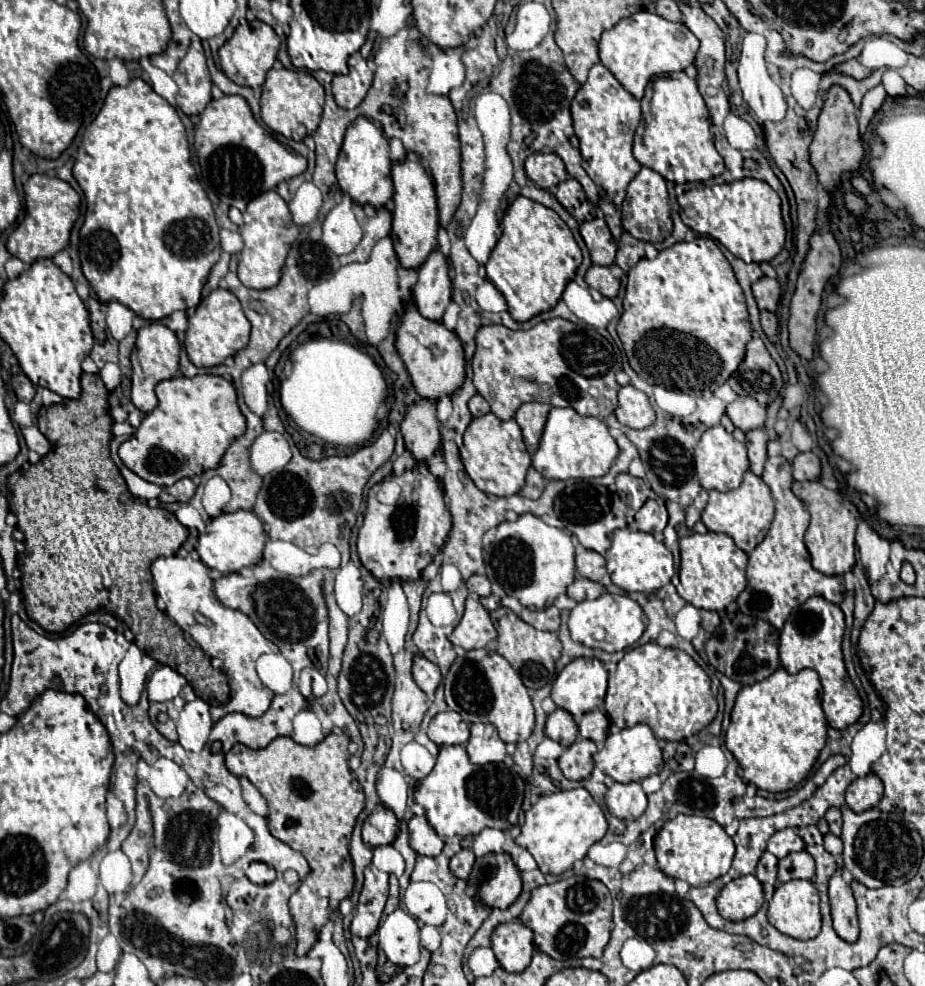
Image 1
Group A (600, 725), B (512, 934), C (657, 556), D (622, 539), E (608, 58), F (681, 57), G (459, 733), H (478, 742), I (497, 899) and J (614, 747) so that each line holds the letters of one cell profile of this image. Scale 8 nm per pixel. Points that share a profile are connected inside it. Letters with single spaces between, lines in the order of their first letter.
A
B
C D
E F
G
H
I
J

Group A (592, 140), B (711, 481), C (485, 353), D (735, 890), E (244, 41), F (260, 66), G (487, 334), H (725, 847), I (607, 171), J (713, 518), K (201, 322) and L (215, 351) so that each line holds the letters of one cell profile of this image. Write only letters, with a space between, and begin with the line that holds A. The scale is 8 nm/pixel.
A I
B
C G
D
E F
H
J
K L

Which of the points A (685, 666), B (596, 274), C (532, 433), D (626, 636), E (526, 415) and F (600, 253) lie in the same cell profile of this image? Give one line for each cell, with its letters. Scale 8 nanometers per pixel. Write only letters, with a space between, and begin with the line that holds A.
A
B
C E
D
F

